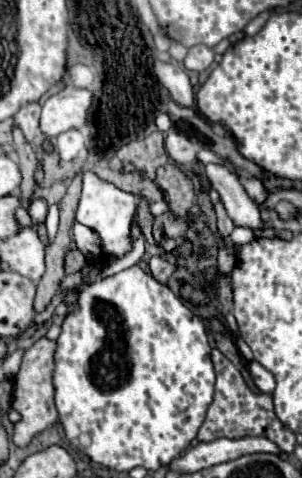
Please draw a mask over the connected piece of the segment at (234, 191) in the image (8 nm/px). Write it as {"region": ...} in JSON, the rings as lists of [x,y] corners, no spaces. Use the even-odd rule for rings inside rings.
{"region":[[[206,165],[206,175],[212,187],[220,193],[228,217],[234,221],[236,227],[248,227],[252,231],[262,231],[264,221],[260,217],[258,205],[248,197],[248,193],[238,183],[236,175],[232,175],[222,165]]]}

